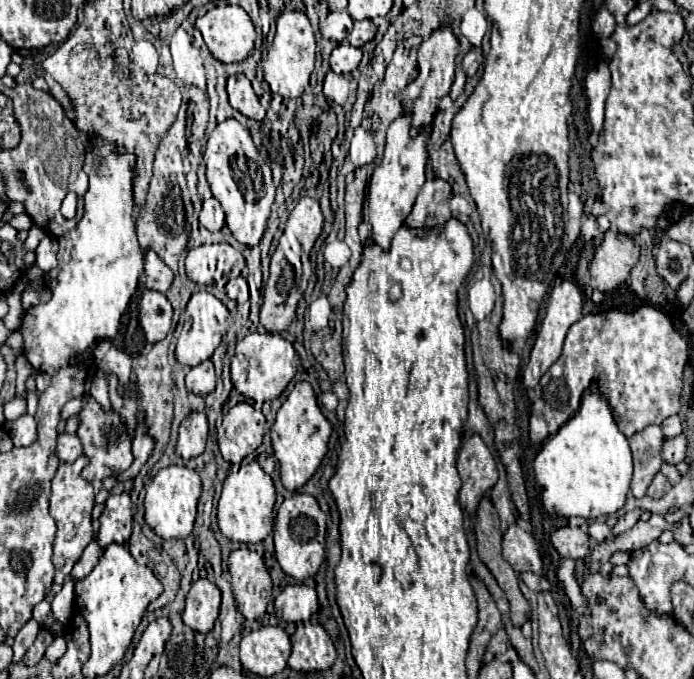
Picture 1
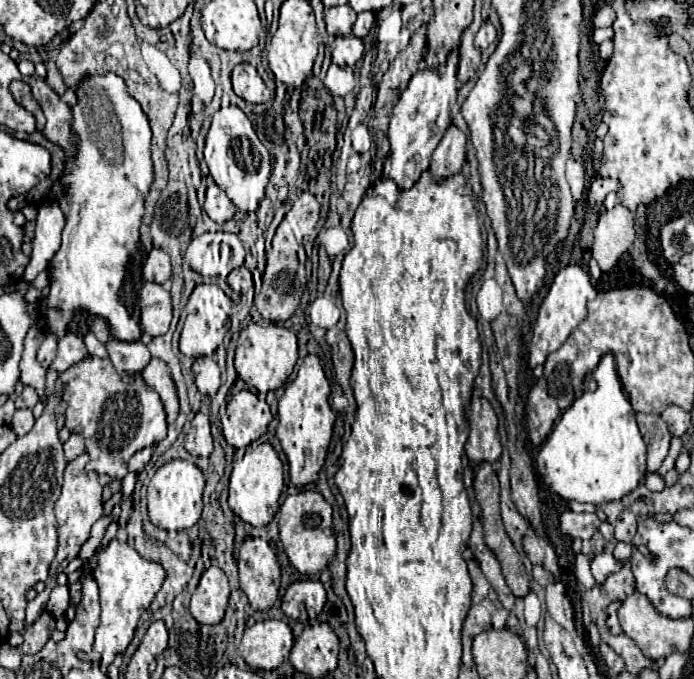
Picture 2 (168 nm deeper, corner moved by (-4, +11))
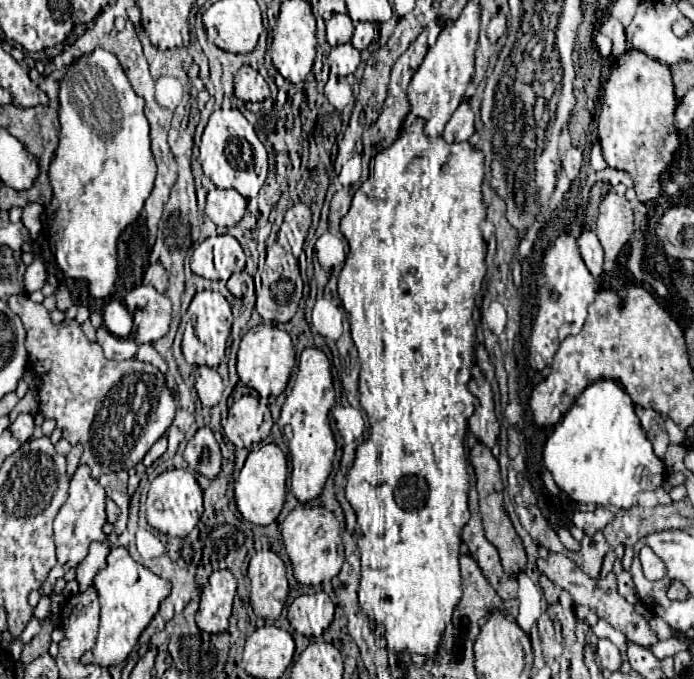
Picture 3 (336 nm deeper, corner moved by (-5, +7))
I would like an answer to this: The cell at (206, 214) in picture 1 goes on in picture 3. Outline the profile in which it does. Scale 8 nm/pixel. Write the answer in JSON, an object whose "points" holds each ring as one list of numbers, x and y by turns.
{"points":[[215,188,207,194,205,214,217,226,235,226,243,218,245,206,247,206,247,200,237,190]]}

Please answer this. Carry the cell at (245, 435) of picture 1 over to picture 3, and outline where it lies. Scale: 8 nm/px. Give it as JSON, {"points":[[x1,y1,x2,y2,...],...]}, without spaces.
{"points":[[245,394,233,402,229,408,229,418,225,424,225,436,237,448,251,448,265,440,271,432,273,418,267,406,261,406,257,398]]}

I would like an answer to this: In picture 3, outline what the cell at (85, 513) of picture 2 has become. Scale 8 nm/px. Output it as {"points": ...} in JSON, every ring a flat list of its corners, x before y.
{"points":[[79,466,77,472,71,478,71,486,69,486,69,498,65,500,65,504,61,506,57,518,55,518,55,546,57,546,57,564,51,568,45,584,43,584,43,592,51,594,53,586,59,578,63,578,63,574,69,568,75,568,85,556,87,556,87,548,91,542,105,542,107,536,103,532,103,524,107,522,105,516,105,490,103,486,91,478,89,474,89,466]]}

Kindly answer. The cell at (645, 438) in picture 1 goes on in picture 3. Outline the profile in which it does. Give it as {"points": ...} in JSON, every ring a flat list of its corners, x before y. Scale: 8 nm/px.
{"points":[[635,406,635,412,653,444,653,450,657,456,665,458,665,452,667,452,667,446,669,446,669,438,667,438,667,432,665,432,665,420,659,412,651,410,651,408,643,408,643,406]]}

